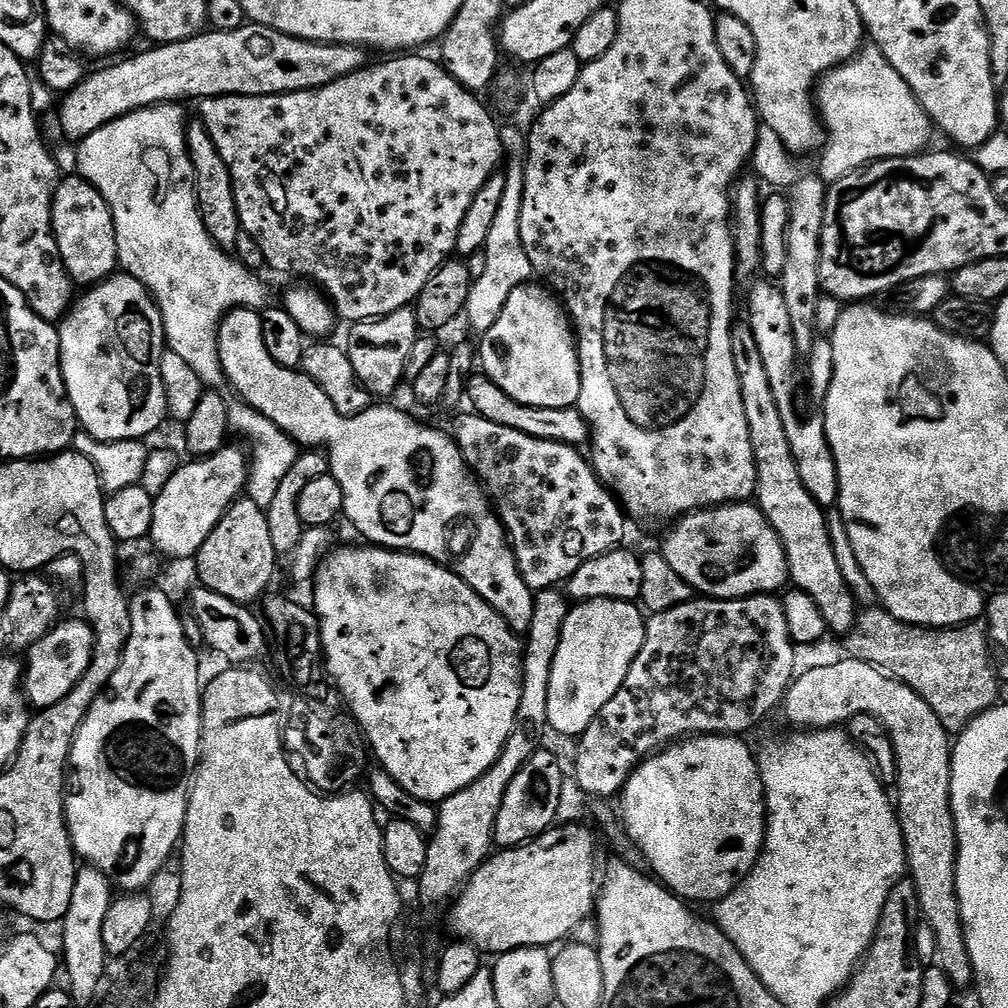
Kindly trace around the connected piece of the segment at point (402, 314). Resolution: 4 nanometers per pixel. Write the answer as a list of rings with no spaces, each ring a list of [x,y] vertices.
[[[411,307],[399,308],[378,320],[353,323],[351,328],[346,351],[354,374],[373,397],[388,398],[384,396],[390,395],[399,386],[400,380],[405,379],[406,362],[410,358],[410,350],[414,350],[418,335],[415,311]]]

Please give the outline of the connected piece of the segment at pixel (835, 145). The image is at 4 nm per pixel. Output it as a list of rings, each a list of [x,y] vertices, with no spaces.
[[[875,46],[861,47],[847,64],[824,73],[814,89],[814,99],[826,136],[828,132],[818,169],[825,182],[840,180],[875,160],[917,155],[929,147],[928,139],[934,133],[932,119],[906,86],[902,74]]]

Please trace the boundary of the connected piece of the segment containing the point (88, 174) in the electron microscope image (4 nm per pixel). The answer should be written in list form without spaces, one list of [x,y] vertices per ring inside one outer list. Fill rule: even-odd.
[[[179,103],[174,104],[155,104],[153,108],[139,108],[137,112],[133,112],[131,116],[120,116],[114,122],[110,122],[106,126],[102,126],[102,130],[94,130],[94,134],[85,136],[83,140],[76,144],[76,172],[86,182],[90,182],[100,193],[102,198],[106,198],[106,202],[112,211],[114,218],[114,226],[116,227],[116,241],[118,242],[118,258],[120,259],[119,267],[123,269],[127,275],[133,276],[138,282],[145,284],[152,293],[152,299],[160,308],[162,314],[162,336],[168,339],[166,344],[167,351],[178,354],[193,368],[194,374],[198,374],[198,378],[204,384],[205,389],[220,390],[225,387],[224,371],[222,370],[222,362],[218,354],[218,334],[220,333],[220,323],[224,320],[227,312],[233,312],[236,308],[254,308],[263,310],[269,307],[268,288],[259,279],[257,273],[251,272],[246,266],[242,266],[235,255],[229,254],[225,249],[220,248],[210,238],[210,234],[206,232],[206,226],[202,222],[202,214],[198,208],[198,198],[196,197],[196,183],[194,182],[194,170],[192,163],[188,157],[186,150],[186,138],[184,137],[184,129],[186,127],[186,119],[184,120],[184,112]]]

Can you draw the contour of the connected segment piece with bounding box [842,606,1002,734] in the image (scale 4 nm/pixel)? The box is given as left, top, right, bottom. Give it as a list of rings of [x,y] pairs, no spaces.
[[[868,606],[857,615],[856,625],[843,637],[842,644],[851,659],[873,664],[881,672],[888,673],[893,680],[900,680],[913,688],[924,699],[926,706],[934,710],[938,722],[942,722],[950,734],[963,732],[975,716],[997,703],[996,695],[1002,684],[994,660],[992,664],[992,656],[988,653],[990,637],[983,623],[961,624],[959,628],[921,628],[918,624],[905,624],[894,618],[883,606]]]

